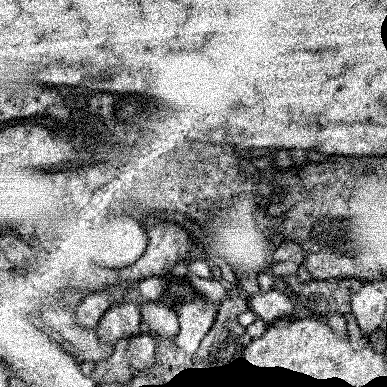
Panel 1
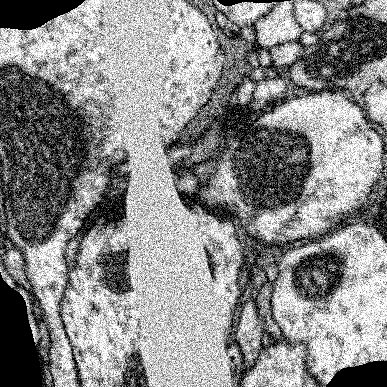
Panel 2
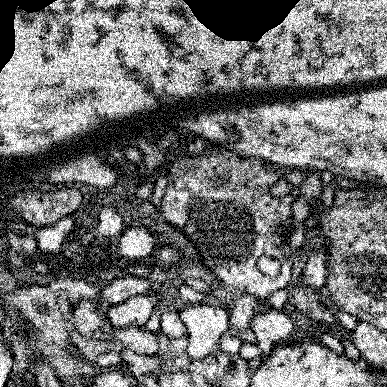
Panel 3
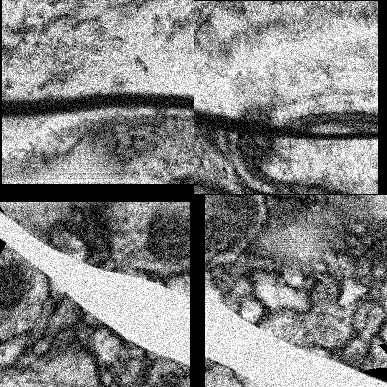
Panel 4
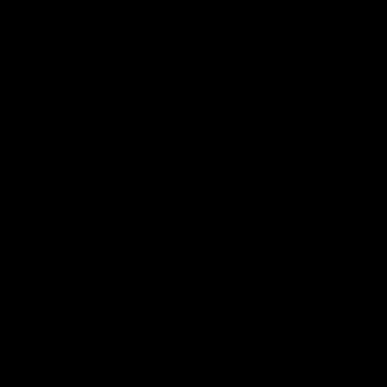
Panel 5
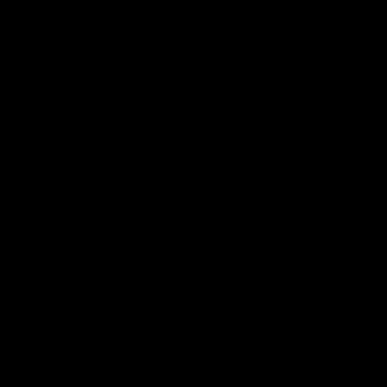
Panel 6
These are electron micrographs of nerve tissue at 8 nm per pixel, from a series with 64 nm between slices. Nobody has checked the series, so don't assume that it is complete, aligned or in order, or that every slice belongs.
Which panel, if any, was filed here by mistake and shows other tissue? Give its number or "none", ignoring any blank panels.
2

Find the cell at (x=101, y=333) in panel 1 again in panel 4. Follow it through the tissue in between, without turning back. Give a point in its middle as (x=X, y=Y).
(x=270, y=288)

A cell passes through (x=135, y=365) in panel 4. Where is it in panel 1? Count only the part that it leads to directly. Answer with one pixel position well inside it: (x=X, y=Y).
(x=270, y=306)

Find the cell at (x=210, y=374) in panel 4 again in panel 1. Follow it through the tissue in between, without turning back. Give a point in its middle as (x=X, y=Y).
(x=115, y=371)

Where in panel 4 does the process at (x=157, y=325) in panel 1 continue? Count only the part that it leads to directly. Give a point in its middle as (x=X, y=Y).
(x=251, y=312)

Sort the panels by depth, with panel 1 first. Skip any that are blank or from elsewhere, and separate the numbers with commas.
1, 3, 4

